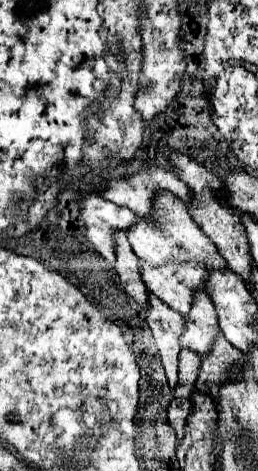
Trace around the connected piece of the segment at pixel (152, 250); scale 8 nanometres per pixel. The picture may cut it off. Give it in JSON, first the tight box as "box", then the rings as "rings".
{"box":[125,190,227,268],"rings":[[[165,190],[155,192],[153,198],[153,210],[151,210],[151,222],[141,222],[137,220],[135,226],[131,226],[131,230],[125,232],[133,252],[147,260],[151,266],[161,266],[167,264],[169,260],[175,262],[185,262],[185,260],[199,260],[201,266],[207,268],[225,268],[227,262],[223,260],[223,256],[219,254],[219,250],[215,248],[215,244],[199,230],[199,226],[195,222],[191,222],[189,212],[185,210],[185,204]]]}

